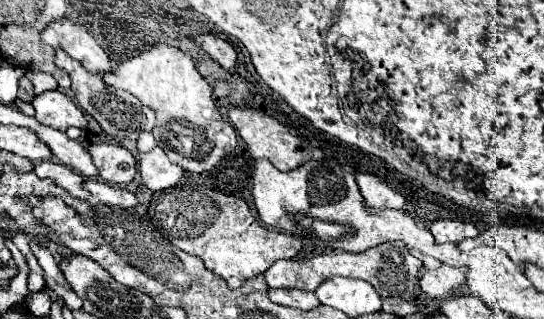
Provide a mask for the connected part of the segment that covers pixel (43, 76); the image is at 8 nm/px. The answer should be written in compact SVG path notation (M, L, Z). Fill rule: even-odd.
M29 70L26 72L25 76L31 81L35 94L41 94L46 90L50 91L58 88L57 82L47 73Z

